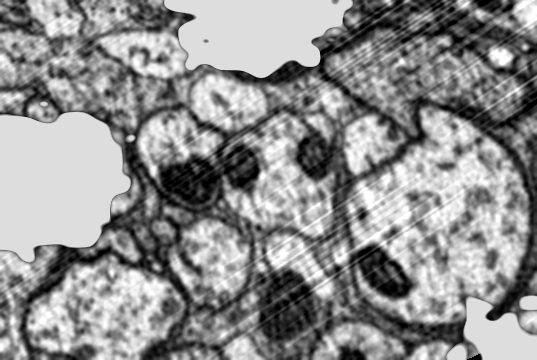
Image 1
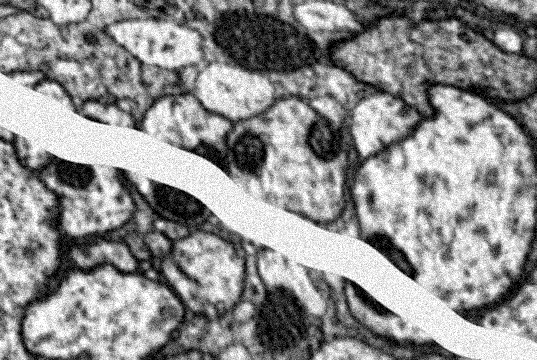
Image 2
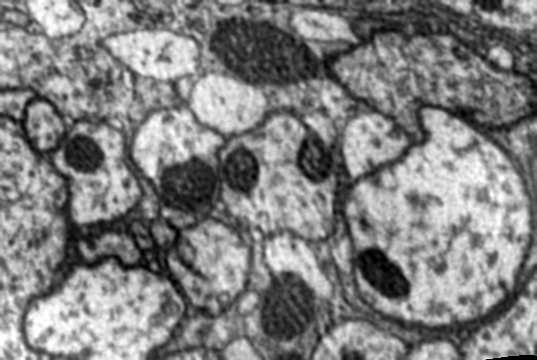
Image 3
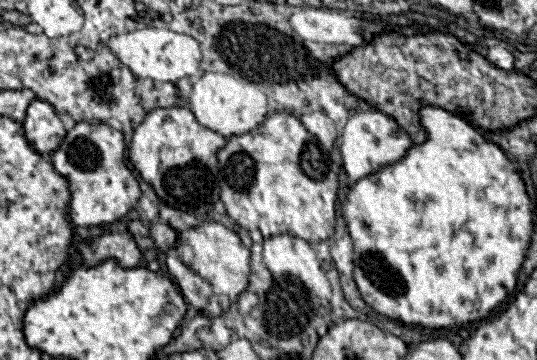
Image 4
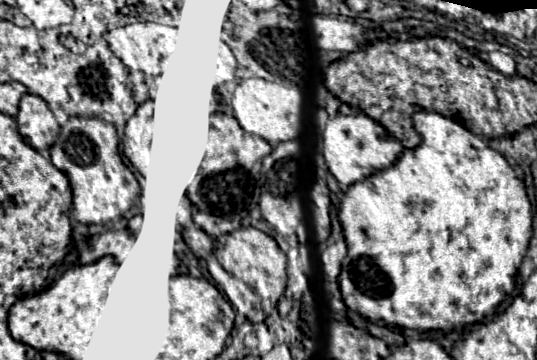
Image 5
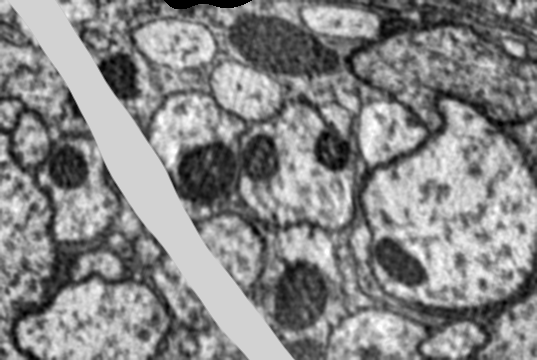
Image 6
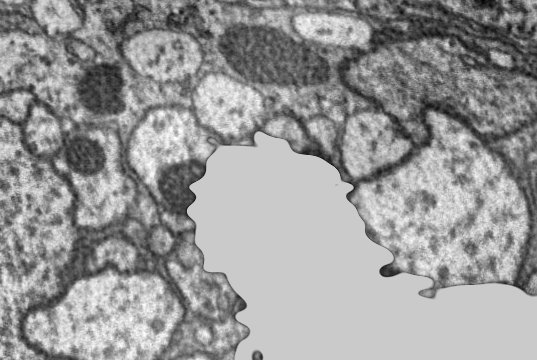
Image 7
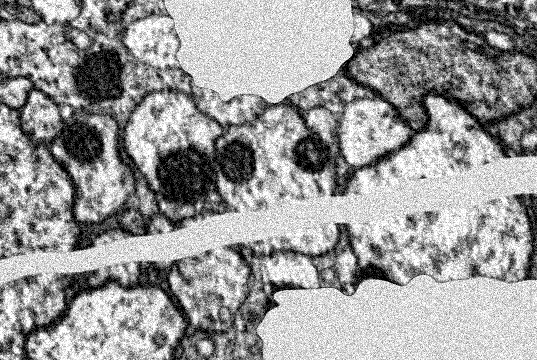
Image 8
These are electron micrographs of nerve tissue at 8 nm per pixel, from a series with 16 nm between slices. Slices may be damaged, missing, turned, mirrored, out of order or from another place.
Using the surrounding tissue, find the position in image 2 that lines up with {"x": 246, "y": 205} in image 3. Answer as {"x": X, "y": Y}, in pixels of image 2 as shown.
{"x": 254, "y": 188}

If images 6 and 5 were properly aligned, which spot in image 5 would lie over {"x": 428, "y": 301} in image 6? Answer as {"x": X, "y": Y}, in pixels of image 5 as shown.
{"x": 390, "y": 318}

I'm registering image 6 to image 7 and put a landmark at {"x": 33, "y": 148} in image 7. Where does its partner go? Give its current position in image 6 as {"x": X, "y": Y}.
{"x": 19, "y": 159}

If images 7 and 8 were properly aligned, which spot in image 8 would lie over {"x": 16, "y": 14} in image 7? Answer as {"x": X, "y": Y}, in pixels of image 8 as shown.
{"x": 15, "y": 4}

